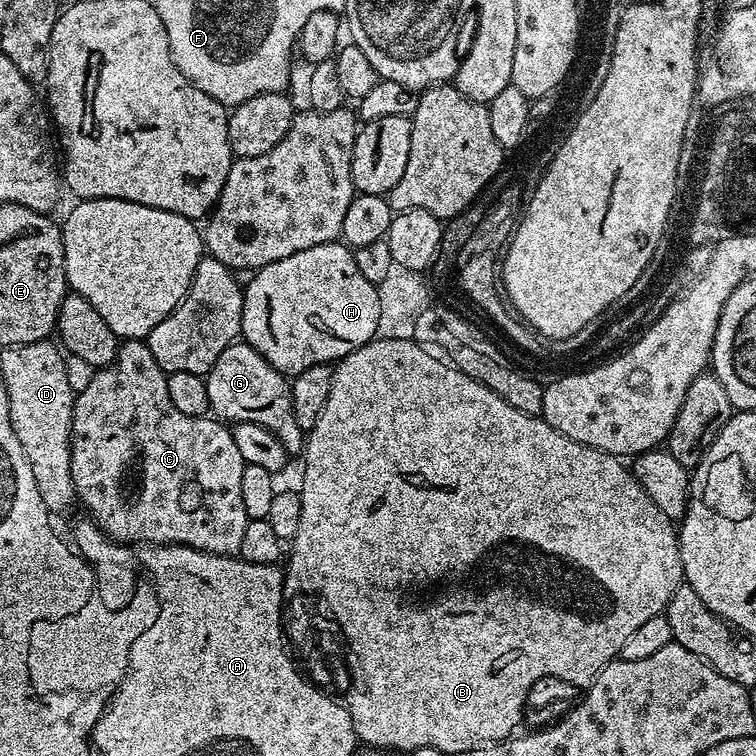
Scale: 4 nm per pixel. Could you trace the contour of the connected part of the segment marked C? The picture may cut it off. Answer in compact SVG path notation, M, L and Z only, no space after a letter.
M126 340L116 352L114 362L104 368L95 369L91 373L88 385L75 393L72 401L72 453L70 454L70 474L74 478L77 501L88 507L87 515L104 532L109 540L125 546L143 546L145 544L181 544L194 550L213 552L219 556L235 556L242 546L242 534L248 525L246 506L242 503L242 470L244 459L232 437L229 425L219 424L208 416L191 416L181 414L170 402L168 377L154 362L154 354L150 354L144 340Z

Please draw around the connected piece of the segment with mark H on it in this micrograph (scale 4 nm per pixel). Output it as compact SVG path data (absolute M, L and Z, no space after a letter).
M333 242L322 246L310 246L310 250L298 250L282 262L259 269L244 288L244 309L242 310L243 343L248 344L274 370L291 378L310 366L338 362L354 349L377 339L379 318L379 290L358 270L353 249L343 242Z

